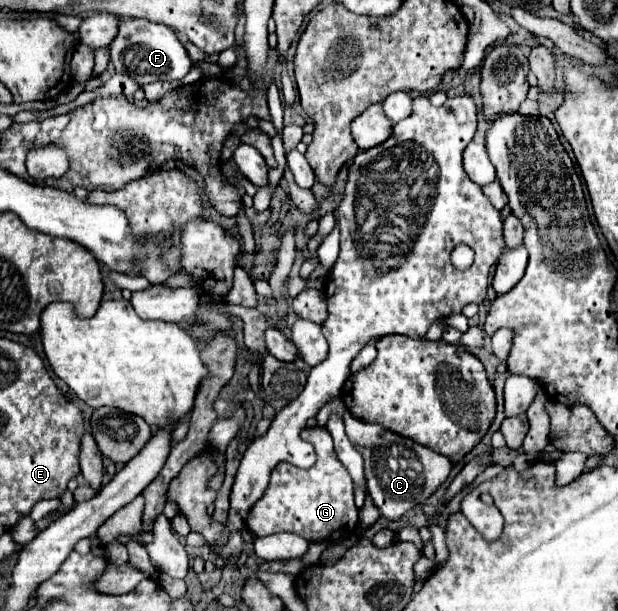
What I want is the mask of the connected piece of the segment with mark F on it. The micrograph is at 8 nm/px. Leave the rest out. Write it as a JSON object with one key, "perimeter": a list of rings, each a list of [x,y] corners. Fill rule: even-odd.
{"perimeter":[[[143,18],[121,20],[119,34],[109,46],[109,50],[111,50],[111,62],[115,64],[115,70],[133,78],[139,86],[155,80],[179,80],[193,66],[187,50],[183,48],[177,34],[169,26],[143,20]]]}

